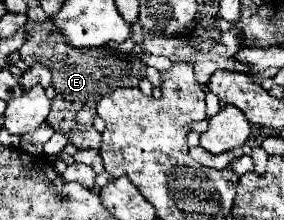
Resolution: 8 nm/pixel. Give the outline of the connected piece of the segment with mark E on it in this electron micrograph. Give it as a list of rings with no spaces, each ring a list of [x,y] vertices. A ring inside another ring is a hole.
[[[28,22],[28,40],[20,48],[22,60],[40,62],[52,72],[52,86],[56,90],[56,96],[52,100],[52,110],[48,114],[48,124],[56,132],[62,132],[68,136],[68,140],[78,146],[78,150],[86,148],[100,148],[100,134],[92,128],[92,120],[96,116],[96,104],[102,96],[114,92],[116,88],[124,86],[136,86],[144,74],[146,66],[134,56],[134,54],[120,54],[118,50],[110,46],[100,48],[72,48],[64,42],[64,36],[56,32],[56,26],[46,22]]]

